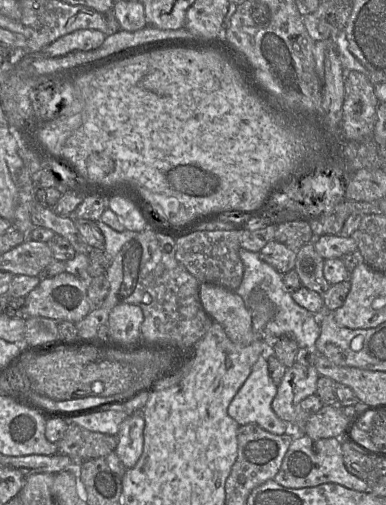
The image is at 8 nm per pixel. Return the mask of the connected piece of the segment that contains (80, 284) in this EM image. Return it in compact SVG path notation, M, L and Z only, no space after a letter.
M66 271L42 278L25 297L25 316L77 323L90 312L87 280Z

